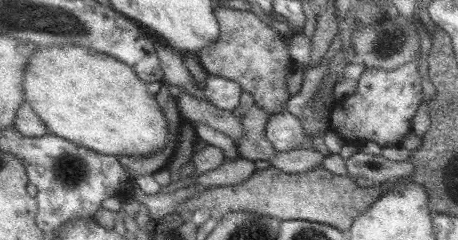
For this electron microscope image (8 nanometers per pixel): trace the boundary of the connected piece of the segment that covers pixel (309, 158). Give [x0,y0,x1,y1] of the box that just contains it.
[269,149,324,173]

